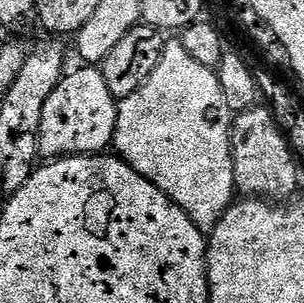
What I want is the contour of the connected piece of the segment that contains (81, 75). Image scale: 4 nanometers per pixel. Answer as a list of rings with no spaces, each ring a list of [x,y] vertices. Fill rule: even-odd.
[[[79,67],[75,72],[67,71],[56,90],[48,94],[48,102],[44,102],[38,131],[38,155],[43,161],[61,160],[63,156],[102,154],[113,145],[118,100],[112,90],[108,90],[101,67]]]

